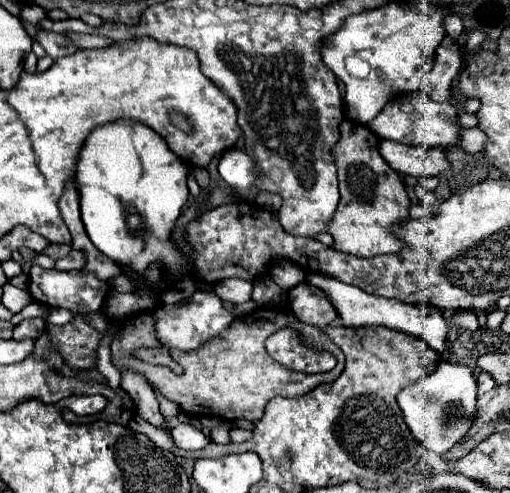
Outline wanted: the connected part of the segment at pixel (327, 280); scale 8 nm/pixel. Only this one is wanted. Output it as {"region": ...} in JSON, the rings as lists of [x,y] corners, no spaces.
{"region":[[[309,273],[307,281],[325,291],[325,295],[335,305],[343,325],[347,325],[347,327],[367,327],[367,325],[375,327],[375,325],[381,325],[381,327],[387,327],[387,329],[395,329],[395,331],[401,331],[401,333],[421,337],[439,355],[445,351],[445,337],[447,337],[447,331],[449,331],[449,325],[447,325],[443,313],[437,311],[437,307],[407,305],[407,303],[401,303],[397,299],[385,299],[385,297],[369,295],[369,293],[361,291],[355,285],[347,285],[347,283],[339,281],[339,279],[323,275],[323,273]]]}

